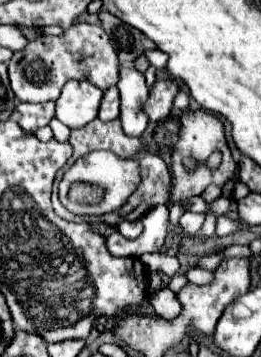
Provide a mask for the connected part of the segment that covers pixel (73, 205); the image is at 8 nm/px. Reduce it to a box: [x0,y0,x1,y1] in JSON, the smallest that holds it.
[60,151,140,215]

